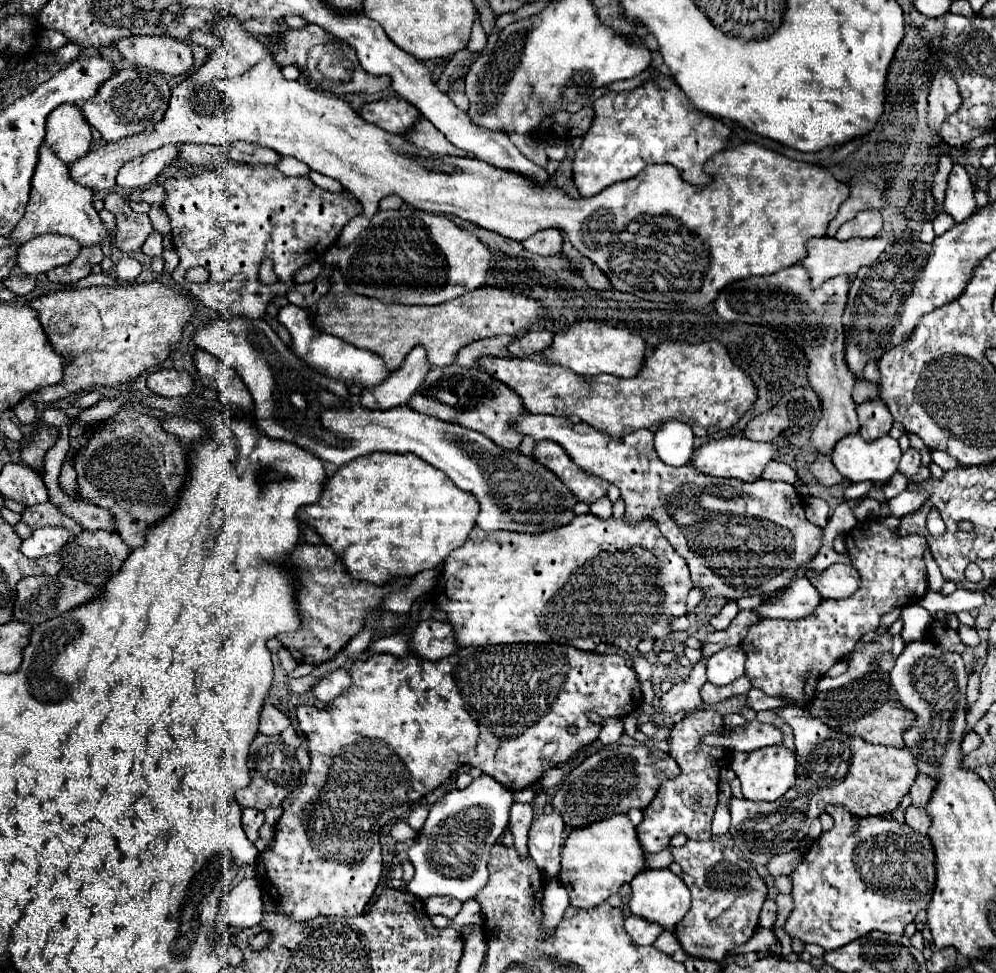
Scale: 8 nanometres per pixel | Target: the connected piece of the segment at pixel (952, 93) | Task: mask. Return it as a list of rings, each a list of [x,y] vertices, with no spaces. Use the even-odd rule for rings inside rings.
[[[939,65],[929,93],[929,127],[937,133],[947,119],[947,115],[955,113],[961,105],[961,95],[955,79]]]

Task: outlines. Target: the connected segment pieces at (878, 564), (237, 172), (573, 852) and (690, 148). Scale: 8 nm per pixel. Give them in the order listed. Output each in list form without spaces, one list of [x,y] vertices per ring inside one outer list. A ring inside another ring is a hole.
[[[867,517],[859,521],[845,539],[845,549],[859,573],[859,589],[847,597],[847,599],[821,599],[817,609],[797,621],[783,621],[783,619],[761,619],[757,621],[747,637],[743,639],[741,647],[747,655],[747,669],[745,673],[751,679],[751,685],[755,689],[765,691],[767,695],[787,695],[791,697],[791,705],[809,705],[817,687],[817,681],[827,673],[831,665],[841,661],[845,655],[849,655],[857,643],[857,639],[867,633],[875,631],[881,623],[881,617],[889,613],[891,609],[919,603],[921,597],[927,593],[927,571],[925,571],[925,559],[923,559],[923,549],[925,549],[927,539],[923,535],[909,535],[909,537],[899,537],[885,525],[879,525],[877,519]]]
[[[227,163],[223,167],[203,171],[193,177],[167,179],[163,183],[163,189],[167,193],[163,209],[169,215],[173,247],[179,255],[179,265],[171,273],[171,277],[183,289],[191,291],[203,305],[231,317],[239,315],[261,319],[273,297],[283,297],[289,289],[295,287],[295,273],[313,261],[321,263],[325,251],[335,245],[343,227],[353,217],[363,213],[361,203],[347,191],[329,193],[325,189],[319,189],[309,177],[287,177],[277,167],[263,165],[253,167]],[[265,257],[273,261],[273,271],[277,275],[277,283],[273,285],[261,285],[259,281],[259,267]],[[197,265],[209,271],[209,279],[205,283],[189,283],[185,279],[185,271]]]
[[[615,815],[611,819],[603,819],[599,823],[593,823],[585,829],[571,829],[567,833],[561,857],[563,857],[563,861],[561,861],[559,875],[563,875],[563,877],[559,877],[559,879],[561,879],[561,883],[567,885],[565,889],[569,891],[569,903],[573,907],[583,907],[583,909],[589,909],[589,907],[595,907],[595,905],[607,901],[611,895],[615,895],[621,889],[623,883],[629,883],[637,873],[647,869],[645,851],[641,851],[641,843],[637,841],[637,829],[627,819],[627,815]]]
[[[669,75],[649,79],[633,91],[605,93],[593,105],[593,125],[573,159],[573,181],[581,197],[597,195],[617,181],[631,179],[653,163],[673,165],[691,185],[709,185],[711,179],[703,173],[703,165],[727,147],[731,135],[721,119],[701,113]]]

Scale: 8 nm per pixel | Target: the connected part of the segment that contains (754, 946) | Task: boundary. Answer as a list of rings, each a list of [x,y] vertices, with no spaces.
[[[759,927],[757,929],[757,933],[745,943],[745,945],[741,945],[741,947],[737,947],[731,955],[739,955],[739,953],[751,953],[751,951],[763,951],[763,953],[767,953],[767,951],[771,951],[773,947],[775,947],[775,943],[777,941],[773,941],[773,939],[777,939],[777,937],[773,937],[775,933],[773,933],[773,929],[763,929],[763,927]]]

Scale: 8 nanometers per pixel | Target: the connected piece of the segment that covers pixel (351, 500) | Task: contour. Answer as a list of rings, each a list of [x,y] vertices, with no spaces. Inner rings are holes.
[[[371,453],[369,457],[357,457],[357,461],[351,461],[349,465],[343,465],[337,469],[337,473],[333,477],[329,477],[325,481],[325,487],[323,487],[323,493],[319,497],[317,503],[313,505],[305,505],[297,511],[297,519],[305,525],[309,525],[317,535],[321,535],[323,543],[337,555],[337,559],[345,565],[345,571],[357,579],[357,581],[369,581],[373,585],[387,585],[391,579],[395,577],[413,577],[425,569],[435,569],[453,549],[461,547],[469,535],[469,529],[473,529],[475,525],[475,519],[477,519],[477,513],[479,513],[479,505],[477,505],[477,499],[461,489],[457,489],[453,485],[453,481],[449,481],[449,477],[445,477],[445,473],[433,469],[429,463],[421,461],[419,457],[413,457],[413,455],[389,455],[389,453]]]

